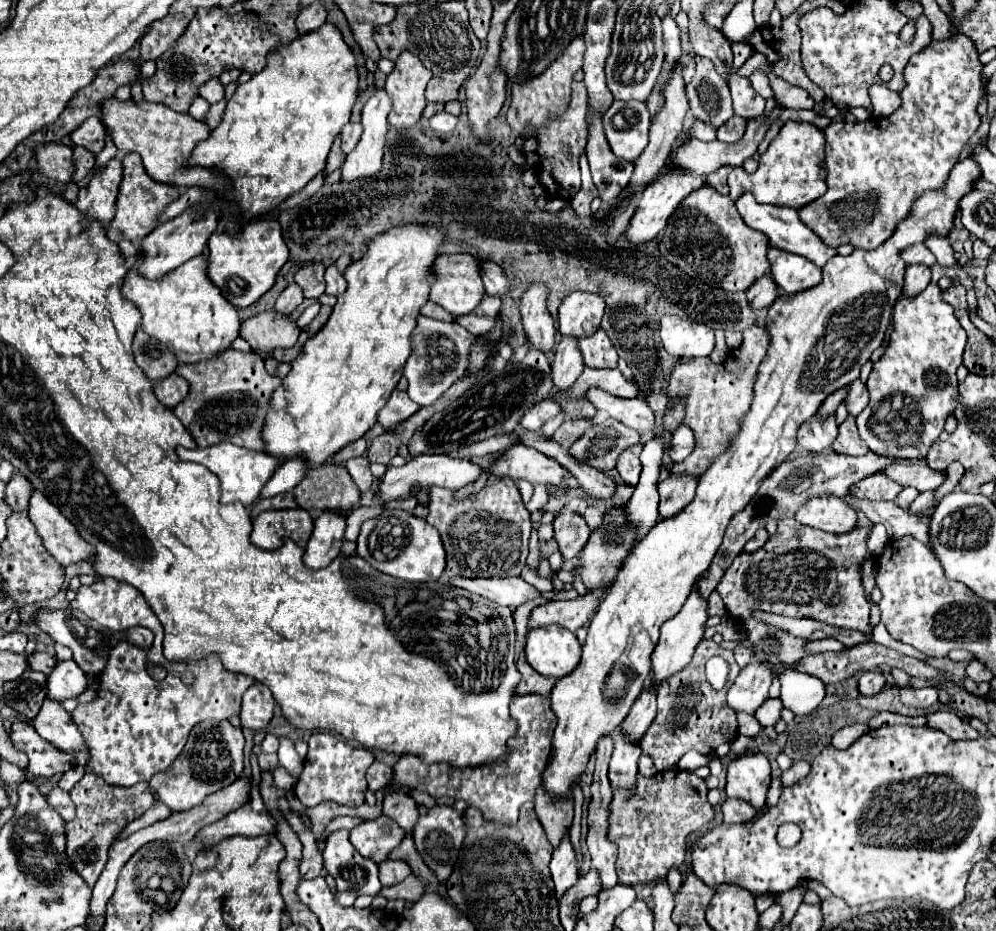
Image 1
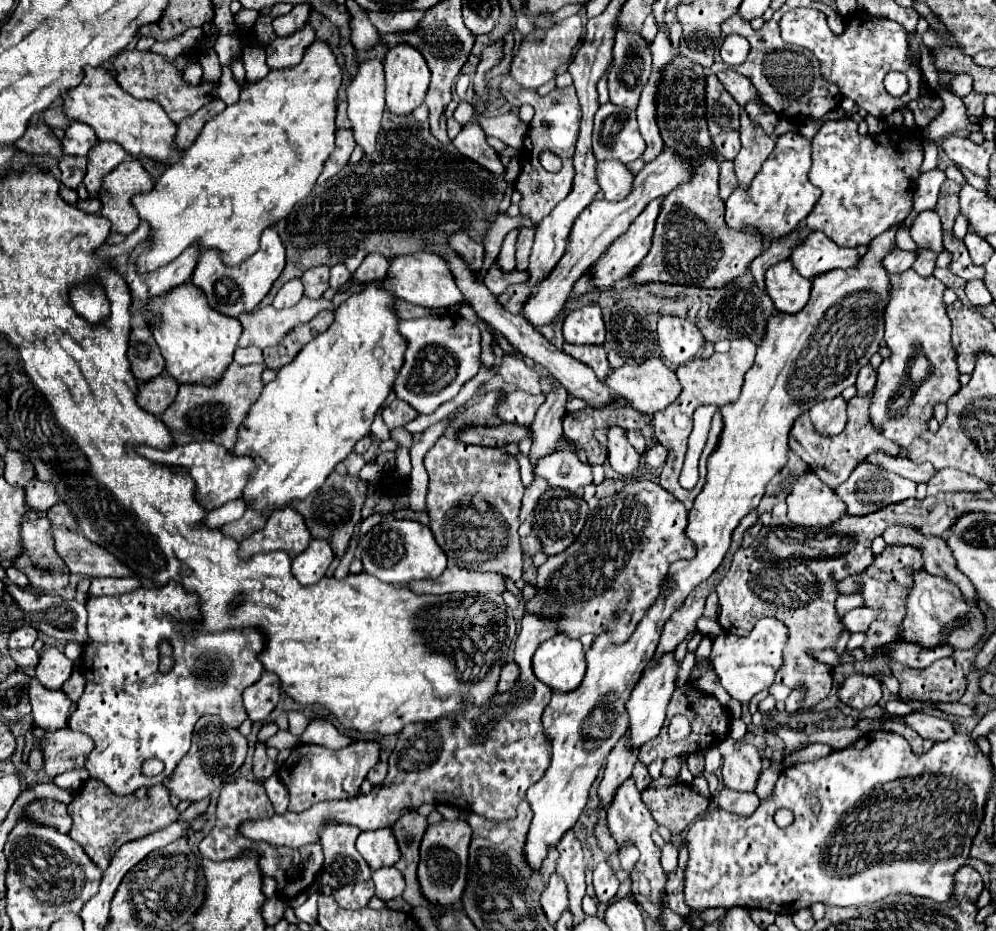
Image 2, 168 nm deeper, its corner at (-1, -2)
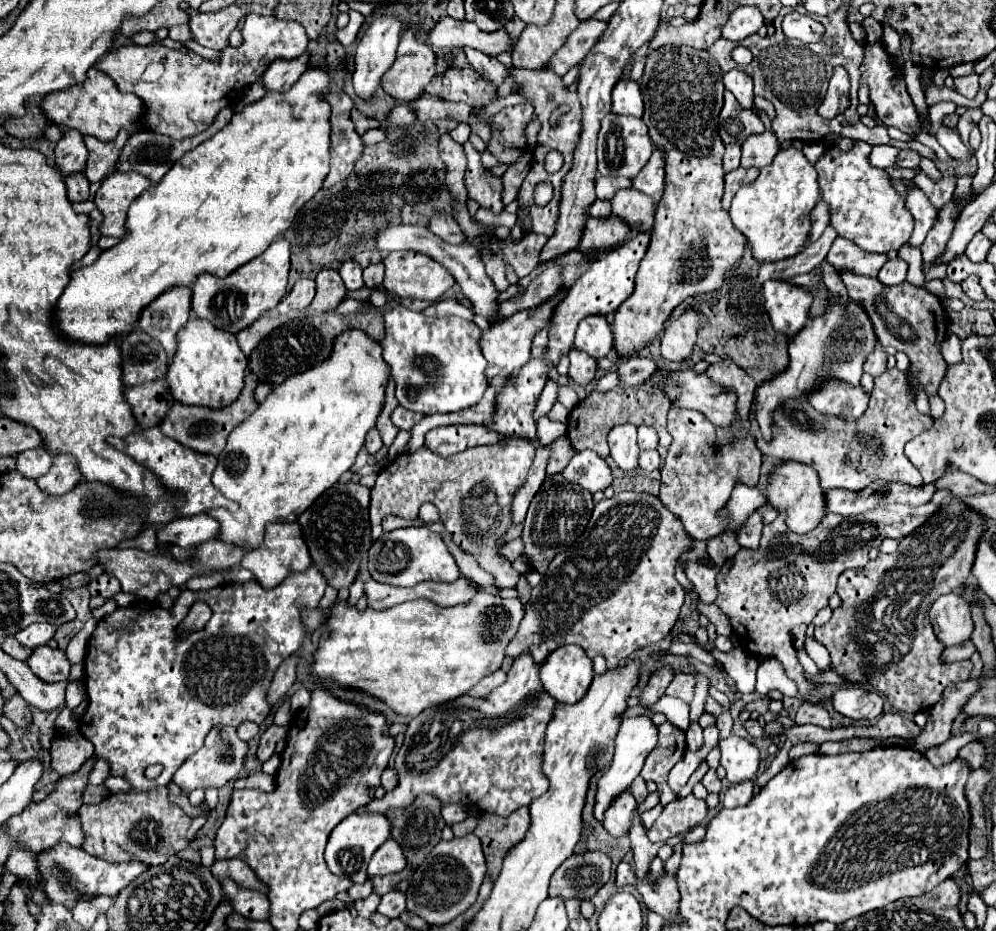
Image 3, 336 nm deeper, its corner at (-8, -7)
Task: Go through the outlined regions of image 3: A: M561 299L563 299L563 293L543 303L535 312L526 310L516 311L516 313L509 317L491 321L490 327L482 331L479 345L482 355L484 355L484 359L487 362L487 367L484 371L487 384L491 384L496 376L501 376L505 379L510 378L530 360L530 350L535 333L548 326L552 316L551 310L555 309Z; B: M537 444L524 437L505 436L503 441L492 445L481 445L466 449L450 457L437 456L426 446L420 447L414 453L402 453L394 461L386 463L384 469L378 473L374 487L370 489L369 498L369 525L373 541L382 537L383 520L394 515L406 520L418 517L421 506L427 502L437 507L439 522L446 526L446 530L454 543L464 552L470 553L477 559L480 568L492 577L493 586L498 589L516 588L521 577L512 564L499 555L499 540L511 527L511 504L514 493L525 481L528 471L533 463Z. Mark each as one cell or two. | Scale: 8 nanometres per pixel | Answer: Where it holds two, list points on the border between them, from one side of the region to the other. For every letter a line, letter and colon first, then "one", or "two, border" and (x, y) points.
A: one
B: one

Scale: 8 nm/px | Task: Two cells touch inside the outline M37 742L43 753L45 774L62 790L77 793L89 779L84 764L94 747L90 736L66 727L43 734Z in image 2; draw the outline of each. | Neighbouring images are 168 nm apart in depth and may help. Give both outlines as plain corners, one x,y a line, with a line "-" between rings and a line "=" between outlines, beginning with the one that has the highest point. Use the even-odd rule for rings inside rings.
68,727
61,731
47,732
37,742
43,753
45,774
50,780
63,772
83,768
86,756
94,747
90,736
=
83,767
63,772
63,774
55,776
55,778
51,779
51,781
53,781
57,787
62,788
64,791
77,793
78,789
80,789
82,784
85,784
85,781
88,779
89,771
86,771
85,767

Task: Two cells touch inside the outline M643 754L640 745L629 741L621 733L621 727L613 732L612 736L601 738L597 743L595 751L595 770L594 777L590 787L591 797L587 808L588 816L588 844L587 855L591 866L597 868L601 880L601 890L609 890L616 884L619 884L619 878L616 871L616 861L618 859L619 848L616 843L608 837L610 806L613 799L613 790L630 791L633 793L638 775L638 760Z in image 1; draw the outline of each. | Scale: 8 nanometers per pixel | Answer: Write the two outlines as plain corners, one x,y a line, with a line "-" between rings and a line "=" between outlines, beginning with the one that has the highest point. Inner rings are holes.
621,727
617,728
617,730
613,732
612,737
614,741
614,751
609,763
610,785
613,790
626,789
626,791
633,793
638,775
638,760
640,759
640,755
643,754
642,750
640,745
636,745
622,735
=
612,736
601,738
601,740
598,741
595,751
596,764
593,777
594,780
590,787
591,797
587,808
588,837
586,838
586,844
588,844
588,850
586,852
591,862
591,866
597,868
597,873
599,873
602,882
601,890
609,890
609,888
613,888
616,884
619,884
619,878
615,867
619,848
616,843
608,837
610,806
613,799
613,789
609,781
609,763
613,751
614,741

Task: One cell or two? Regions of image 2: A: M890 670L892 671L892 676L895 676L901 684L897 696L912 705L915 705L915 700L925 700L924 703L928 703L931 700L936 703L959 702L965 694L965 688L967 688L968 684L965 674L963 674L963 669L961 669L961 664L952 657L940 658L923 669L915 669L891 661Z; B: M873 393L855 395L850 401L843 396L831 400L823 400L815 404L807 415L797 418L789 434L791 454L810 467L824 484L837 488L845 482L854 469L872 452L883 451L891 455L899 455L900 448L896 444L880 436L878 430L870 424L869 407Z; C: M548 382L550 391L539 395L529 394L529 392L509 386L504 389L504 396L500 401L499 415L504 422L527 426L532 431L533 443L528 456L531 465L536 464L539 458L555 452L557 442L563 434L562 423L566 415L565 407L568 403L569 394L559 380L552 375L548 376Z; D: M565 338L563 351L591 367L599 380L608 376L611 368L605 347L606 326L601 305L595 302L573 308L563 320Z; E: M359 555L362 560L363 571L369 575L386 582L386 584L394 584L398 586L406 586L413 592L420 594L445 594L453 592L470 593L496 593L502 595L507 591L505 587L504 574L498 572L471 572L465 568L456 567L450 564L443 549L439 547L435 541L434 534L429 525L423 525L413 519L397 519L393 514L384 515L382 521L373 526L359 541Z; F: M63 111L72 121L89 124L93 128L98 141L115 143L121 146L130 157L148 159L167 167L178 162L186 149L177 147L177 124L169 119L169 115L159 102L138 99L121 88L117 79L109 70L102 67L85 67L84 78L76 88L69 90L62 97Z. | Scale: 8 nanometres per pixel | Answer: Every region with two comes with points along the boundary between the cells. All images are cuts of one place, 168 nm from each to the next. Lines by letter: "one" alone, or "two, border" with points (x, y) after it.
A: one
B: two, border (848, 401), (845, 409), (845, 426), (834, 435), (818, 434), (807, 415)
C: two, border (546, 393), (544, 400), (533, 416), (530, 427)
D: two, border (565, 341), (571, 343), (603, 343)
E: two, border (449, 563), (436, 577), (416, 579), (404, 585)
F: one

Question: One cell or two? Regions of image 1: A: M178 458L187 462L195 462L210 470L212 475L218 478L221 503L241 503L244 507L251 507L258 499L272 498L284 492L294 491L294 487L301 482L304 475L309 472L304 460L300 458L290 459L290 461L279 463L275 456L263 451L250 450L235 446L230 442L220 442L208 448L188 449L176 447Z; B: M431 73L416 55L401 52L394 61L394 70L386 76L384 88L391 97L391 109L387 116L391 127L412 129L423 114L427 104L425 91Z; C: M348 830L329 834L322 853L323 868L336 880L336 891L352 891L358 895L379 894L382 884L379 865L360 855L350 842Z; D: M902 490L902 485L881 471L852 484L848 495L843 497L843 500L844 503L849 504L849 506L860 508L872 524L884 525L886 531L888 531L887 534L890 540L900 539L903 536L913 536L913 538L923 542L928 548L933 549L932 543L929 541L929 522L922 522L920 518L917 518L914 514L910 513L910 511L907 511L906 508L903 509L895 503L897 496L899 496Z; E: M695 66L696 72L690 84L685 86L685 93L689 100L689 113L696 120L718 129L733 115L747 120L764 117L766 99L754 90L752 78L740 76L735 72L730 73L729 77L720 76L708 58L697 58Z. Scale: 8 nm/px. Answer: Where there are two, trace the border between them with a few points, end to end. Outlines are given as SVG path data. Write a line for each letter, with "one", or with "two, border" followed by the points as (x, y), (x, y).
A: two, border (279, 463), (260, 490), (259, 498)
B: one
C: one
D: two, border (848, 494), (852, 493), (858, 498), (869, 498), (871, 500), (894, 501)
E: two, border (727, 77), (726, 82), (734, 114)

